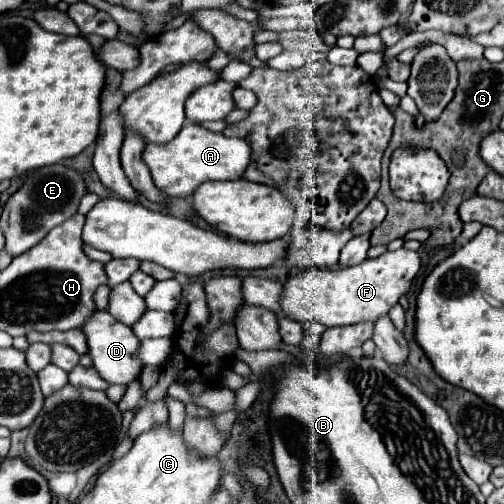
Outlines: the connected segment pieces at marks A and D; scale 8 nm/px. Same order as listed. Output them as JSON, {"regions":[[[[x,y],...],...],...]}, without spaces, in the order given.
{"regions":[[[[186,124],[176,138],[166,146],[148,144],[144,150],[144,162],[150,168],[154,186],[166,196],[192,196],[196,188],[208,180],[236,180],[242,178],[250,164],[252,148],[246,140],[226,138],[224,134],[210,132],[196,124]]],[[[94,310],[94,316],[82,326],[82,332],[88,340],[88,354],[94,362],[94,368],[100,372],[100,376],[110,384],[130,384],[140,376],[142,362],[138,358],[138,346],[140,340],[134,336],[132,328],[114,320],[106,310]]]]}

